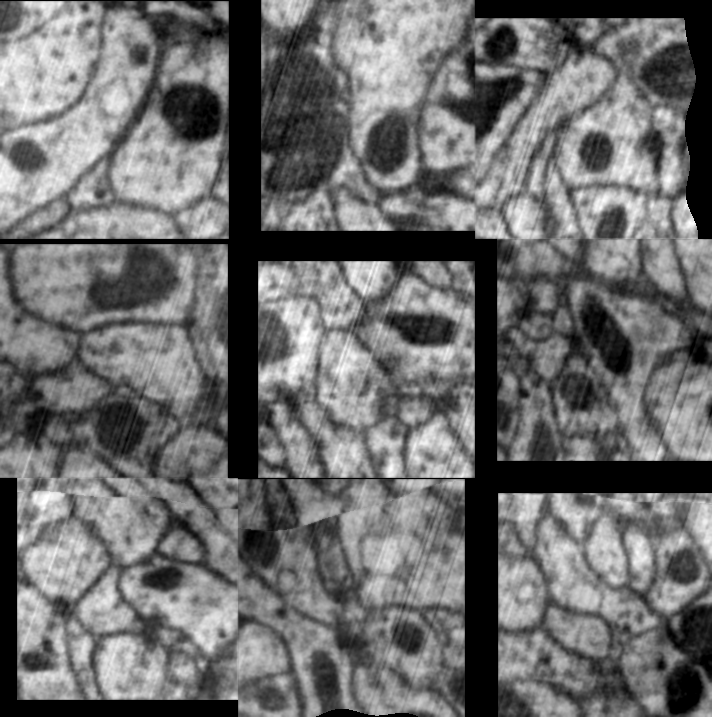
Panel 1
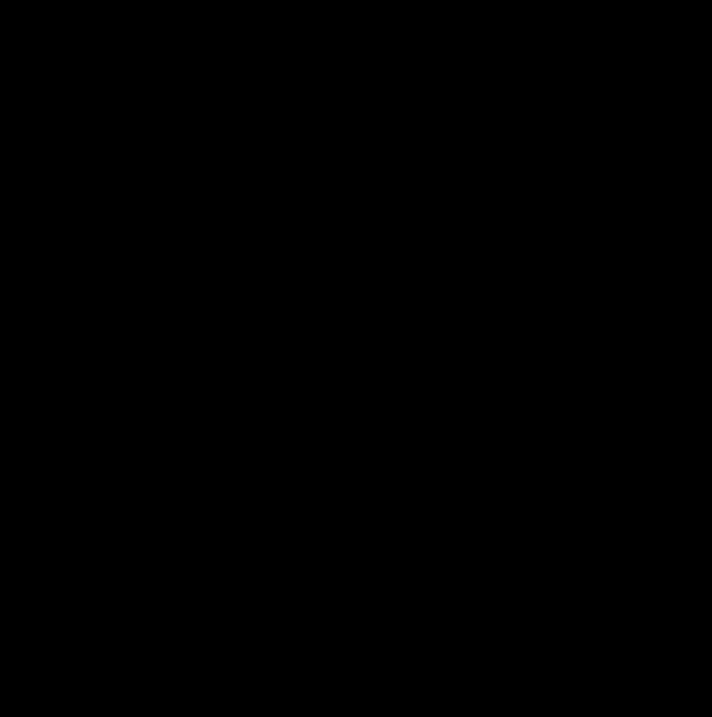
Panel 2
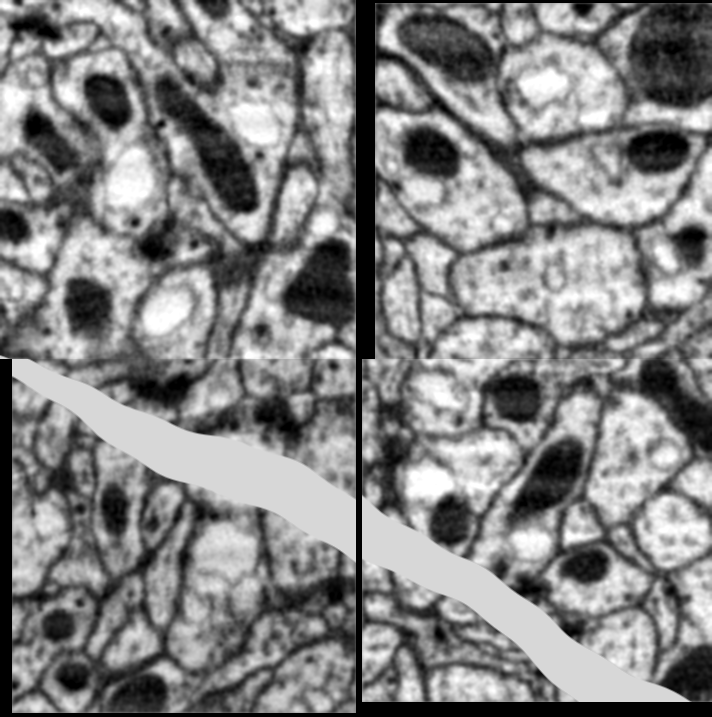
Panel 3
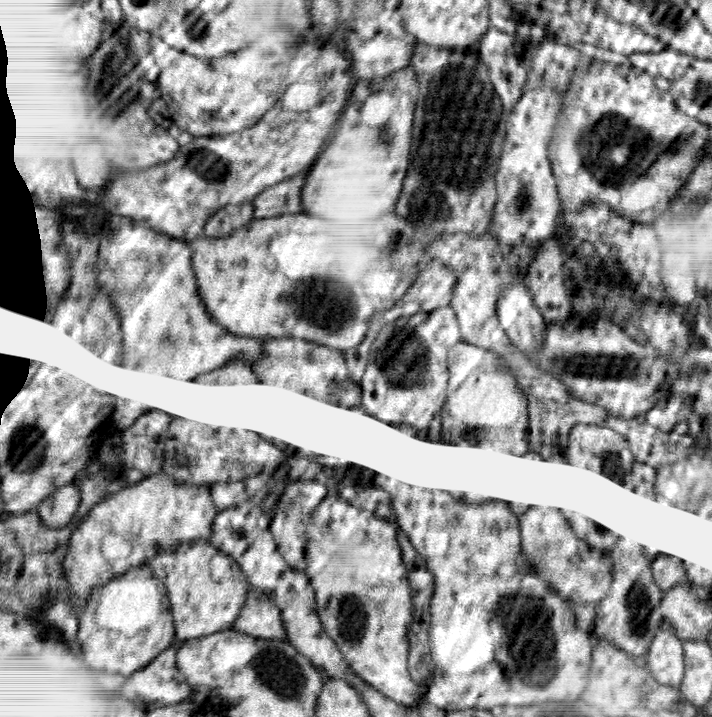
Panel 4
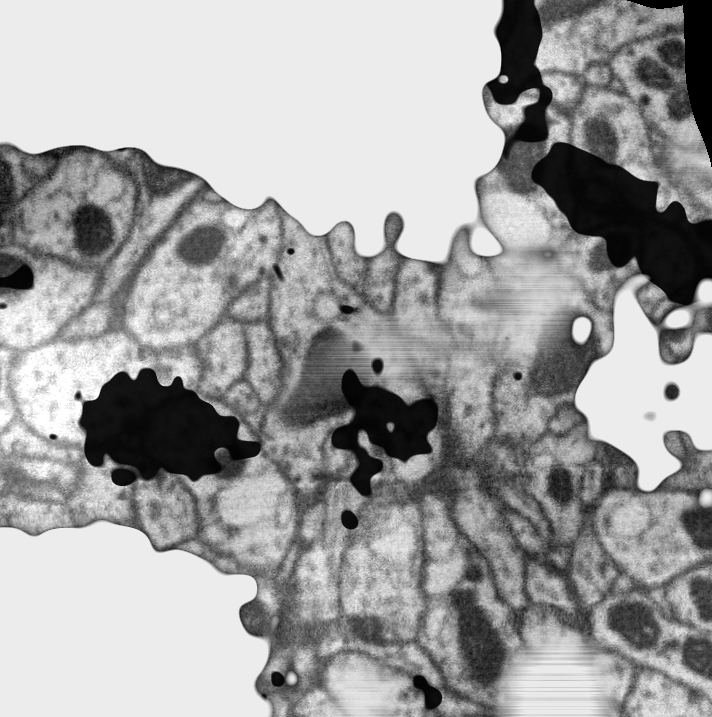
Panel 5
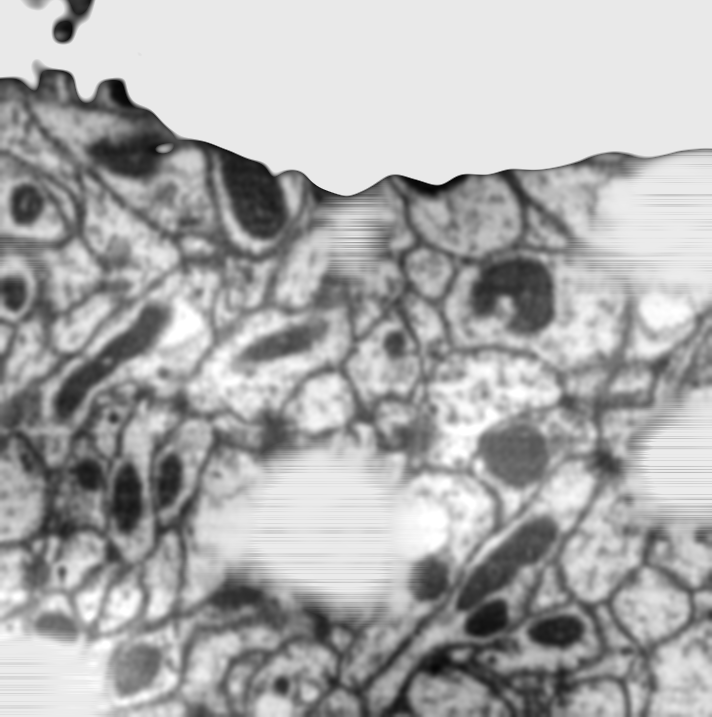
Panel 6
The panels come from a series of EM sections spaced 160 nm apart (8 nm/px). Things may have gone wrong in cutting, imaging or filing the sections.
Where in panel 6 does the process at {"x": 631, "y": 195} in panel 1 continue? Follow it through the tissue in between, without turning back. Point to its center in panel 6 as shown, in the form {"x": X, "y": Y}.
{"x": 17, "y": 289}

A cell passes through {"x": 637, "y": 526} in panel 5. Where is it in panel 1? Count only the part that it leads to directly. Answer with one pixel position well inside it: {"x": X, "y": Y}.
{"x": 704, "y": 414}

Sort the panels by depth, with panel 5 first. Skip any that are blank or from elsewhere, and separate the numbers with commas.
5, 3, 6, 1, 4

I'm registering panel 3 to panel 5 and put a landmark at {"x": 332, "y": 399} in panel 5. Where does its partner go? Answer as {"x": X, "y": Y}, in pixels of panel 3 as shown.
{"x": 342, "y": 317}

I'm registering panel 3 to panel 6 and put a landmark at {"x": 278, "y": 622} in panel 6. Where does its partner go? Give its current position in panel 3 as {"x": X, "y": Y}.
{"x": 277, "y": 639}

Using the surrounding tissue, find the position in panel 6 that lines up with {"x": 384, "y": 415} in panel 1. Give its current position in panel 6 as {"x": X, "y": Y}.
{"x": 277, "y": 441}

